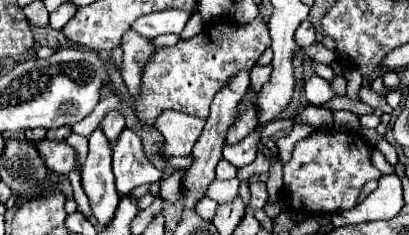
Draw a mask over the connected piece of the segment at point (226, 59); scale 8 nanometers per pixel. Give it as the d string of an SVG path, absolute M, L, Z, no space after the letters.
M257 18L247 26L229 22L229 32L225 32L225 22L219 22L213 26L213 30L203 30L191 40L181 40L175 46L161 48L143 72L141 96L131 98L137 108L137 118L153 124L153 120L167 108L205 118L215 92L227 84L233 72L253 68L269 44L271 38L267 38L267 26L261 18Z

